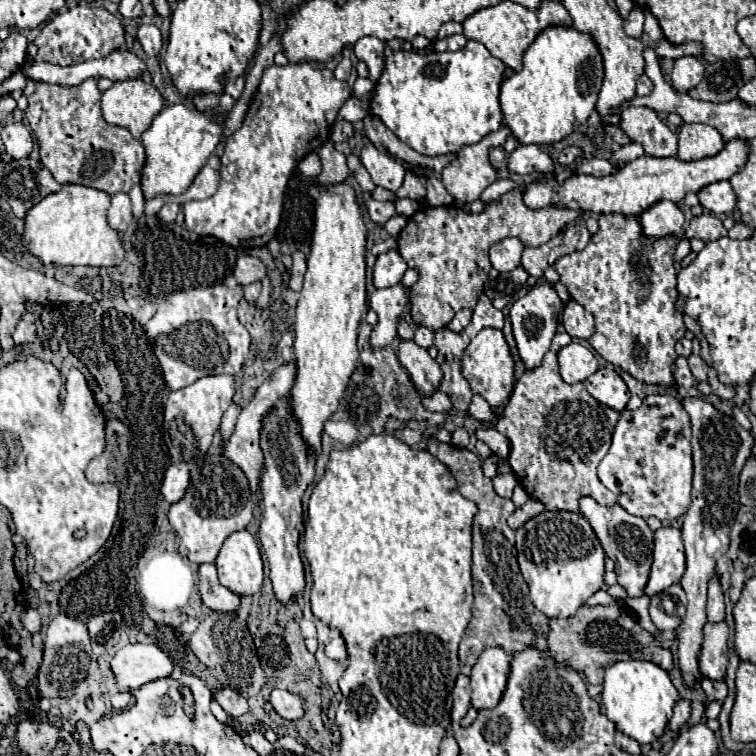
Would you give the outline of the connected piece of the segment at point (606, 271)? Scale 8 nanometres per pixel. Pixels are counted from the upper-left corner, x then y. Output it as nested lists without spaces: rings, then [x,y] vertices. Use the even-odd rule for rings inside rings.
[[[603,214],[599,218],[599,230],[591,236],[589,244],[581,252],[567,254],[555,262],[555,270],[561,276],[561,284],[569,290],[571,298],[589,310],[595,318],[595,334],[589,344],[599,356],[603,356],[613,366],[623,368],[635,380],[657,386],[677,386],[675,382],[675,344],[685,336],[687,328],[683,324],[681,312],[677,312],[677,272],[673,268],[673,254],[679,240],[675,236],[649,238],[641,232],[635,216],[625,214]]]

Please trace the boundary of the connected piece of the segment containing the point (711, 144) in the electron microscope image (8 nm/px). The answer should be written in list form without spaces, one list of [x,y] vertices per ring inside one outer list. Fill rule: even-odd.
[[[683,124],[679,130],[679,160],[701,160],[715,156],[725,146],[719,132],[707,124]]]

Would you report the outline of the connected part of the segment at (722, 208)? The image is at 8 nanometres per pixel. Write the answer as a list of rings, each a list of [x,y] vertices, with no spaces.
[[[727,180],[701,188],[697,196],[701,206],[713,214],[731,214],[735,210],[735,192]]]

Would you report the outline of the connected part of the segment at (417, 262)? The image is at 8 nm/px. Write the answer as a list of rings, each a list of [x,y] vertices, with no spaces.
[[[519,188],[487,202],[485,210],[479,214],[465,212],[455,206],[427,206],[417,210],[407,220],[407,226],[401,230],[397,240],[403,260],[409,264],[409,268],[415,268],[419,272],[419,280],[411,288],[413,322],[437,332],[439,328],[445,328],[459,310],[473,310],[483,292],[483,282],[489,274],[487,252],[491,244],[507,236],[517,236],[525,246],[541,246],[581,214],[583,212],[553,206],[543,210],[529,210],[523,204]]]

